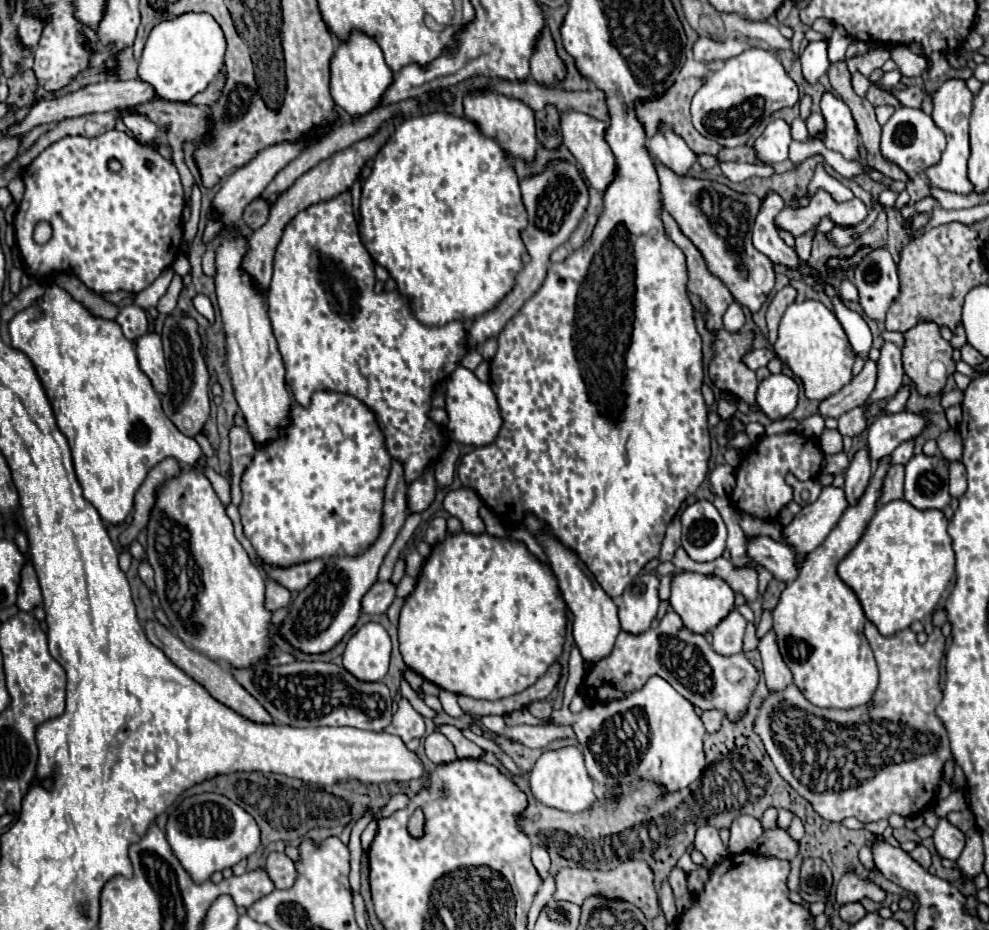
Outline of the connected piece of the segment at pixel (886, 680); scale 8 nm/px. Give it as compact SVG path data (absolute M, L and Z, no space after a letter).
M867 622L865 624L865 638L875 654L875 660L877 660L877 668L879 668L879 688L875 692L875 702L869 702L867 706L861 706L861 708L855 708L855 710L831 710L831 708L817 708L813 706L801 692L795 684L789 684L785 690L777 690L777 692L769 692L767 698L763 698L761 702L761 708L759 708L759 714L753 722L753 730L757 732L757 736L763 740L765 744L765 750L767 754L771 756L777 772L781 774L781 778L785 782L791 784L791 788L803 796L811 806L813 810L823 818L823 820L833 820L833 822L841 822L843 818L847 816L855 816L859 822L863 824L869 824L869 822L877 822L881 818L889 818L891 814L901 814L901 816L915 816L915 814L923 814L925 810L929 810L935 802L935 790L939 786L939 780L941 780L941 774L943 774L943 764L947 758L951 758L951 752L949 752L949 740L947 740L947 732L941 724L941 720L937 720L935 716L935 706L941 702L941 690L939 690L939 660L945 652L945 638L941 634L939 628L933 628L933 632L929 634L929 640L921 646L917 642L917 636L913 630L905 630L905 632L899 632L897 636L893 638L885 638L877 632L877 628Z

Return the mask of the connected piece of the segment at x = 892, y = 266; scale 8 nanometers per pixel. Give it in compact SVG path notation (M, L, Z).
M873 248L855 266L853 284L859 290L859 304L865 314L875 322L883 322L887 308L899 292L897 264L893 262L889 250Z

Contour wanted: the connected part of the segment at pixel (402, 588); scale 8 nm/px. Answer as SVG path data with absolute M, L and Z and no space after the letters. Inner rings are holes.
M405 574L397 585L397 597L406 598L414 590L416 584L417 578Z

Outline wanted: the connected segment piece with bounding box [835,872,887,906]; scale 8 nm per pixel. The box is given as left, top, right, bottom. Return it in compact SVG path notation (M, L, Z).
M847 872L847 874L843 874L843 878L837 884L835 900L839 906L845 906L845 904L861 902L867 894L881 894L881 902L887 898L887 892L883 888L879 888L877 884L859 878L855 872Z

